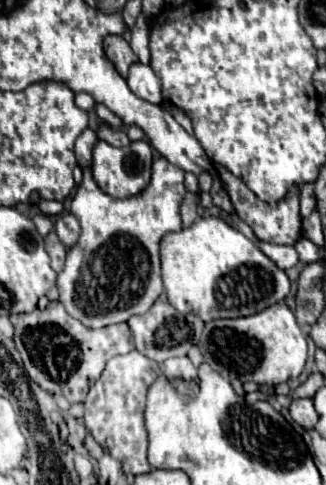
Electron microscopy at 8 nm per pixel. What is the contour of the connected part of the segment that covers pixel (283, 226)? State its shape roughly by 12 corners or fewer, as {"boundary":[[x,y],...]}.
{"boundary":[[222,164],[214,168],[236,214],[260,240],[302,238],[300,186],[260,200]]}

